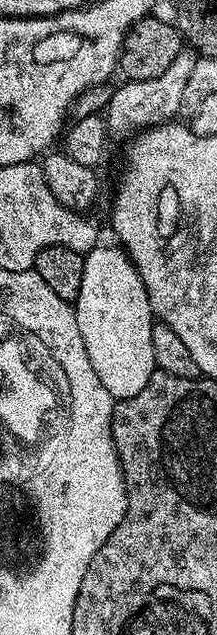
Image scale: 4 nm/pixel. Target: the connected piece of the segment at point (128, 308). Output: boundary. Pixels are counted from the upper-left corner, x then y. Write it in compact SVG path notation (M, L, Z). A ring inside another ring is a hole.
M98 244L85 255L83 288L79 288L75 309L91 368L103 380L103 388L111 392L113 399L120 400L143 392L157 370L155 348L151 348L155 315L147 288L129 255L120 245L112 245Z

